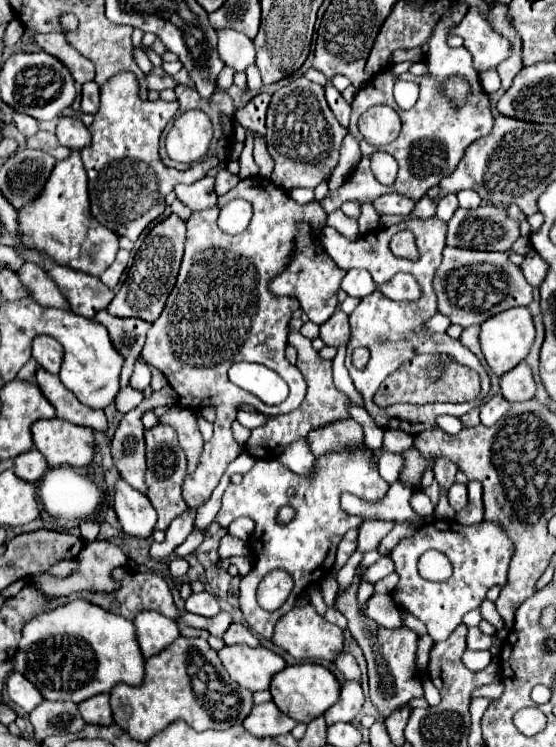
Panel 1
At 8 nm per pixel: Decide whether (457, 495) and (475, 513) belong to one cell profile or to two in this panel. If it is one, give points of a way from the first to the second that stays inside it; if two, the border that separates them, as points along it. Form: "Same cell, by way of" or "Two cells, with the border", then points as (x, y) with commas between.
Two cells, with the border (456, 512), (460, 512), (467, 505), (467, 485)

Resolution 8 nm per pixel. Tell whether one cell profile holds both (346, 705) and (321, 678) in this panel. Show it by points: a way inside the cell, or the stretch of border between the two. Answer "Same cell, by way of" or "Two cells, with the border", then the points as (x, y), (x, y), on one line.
Two cells, with the border (323, 716), (340, 698), (342, 683)

